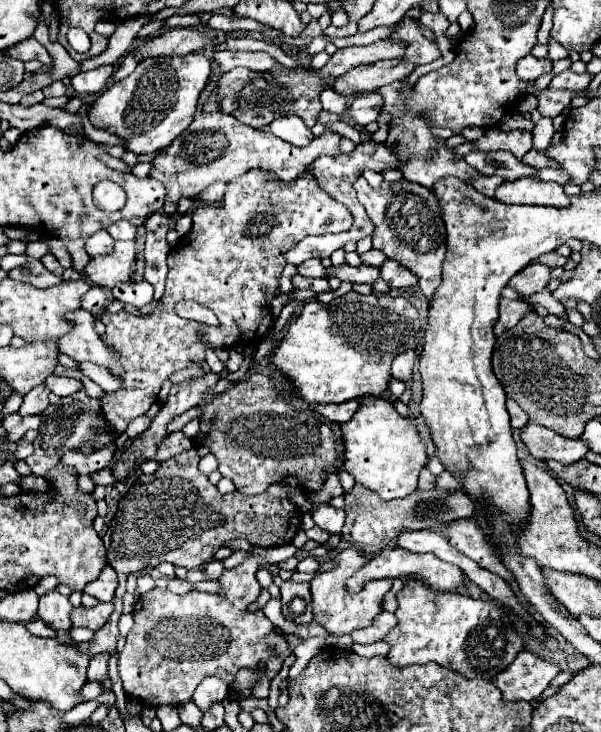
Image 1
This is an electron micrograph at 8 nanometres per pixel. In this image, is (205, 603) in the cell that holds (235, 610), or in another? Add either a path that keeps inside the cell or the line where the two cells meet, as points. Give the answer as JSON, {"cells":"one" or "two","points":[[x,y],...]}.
{"cells":"one","points":[[219,612]]}

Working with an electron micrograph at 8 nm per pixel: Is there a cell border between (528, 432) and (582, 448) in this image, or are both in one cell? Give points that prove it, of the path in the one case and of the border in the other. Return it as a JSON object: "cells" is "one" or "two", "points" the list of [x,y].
{"cells":"one","points":[[559,454]]}

